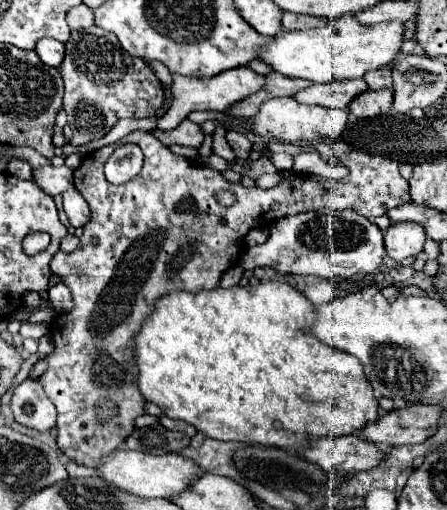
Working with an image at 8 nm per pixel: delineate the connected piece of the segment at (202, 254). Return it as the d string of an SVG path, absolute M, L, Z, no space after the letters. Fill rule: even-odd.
M134 131L134 133L126 135L124 139L112 143L112 145L106 145L106 147L98 149L96 153L86 155L86 157L82 159L82 165L74 171L74 187L82 193L82 197L84 197L86 203L90 205L92 217L90 217L90 221L84 225L84 235L80 237L80 249L76 249L76 251L72 251L72 253L58 251L58 253L54 255L52 263L50 263L52 273L58 275L58 277L64 281L64 285L70 289L74 307L72 307L68 313L60 313L60 315L50 323L50 337L52 337L56 349L54 349L52 355L46 357L48 369L38 377L40 383L42 383L42 387L44 387L44 391L46 391L46 395L52 399L52 403L54 403L54 407L56 407L56 411L58 411L58 447L60 447L60 451L62 451L68 459L72 459L72 461L76 461L76 463L80 463L80 465L86 465L86 467L96 467L96 463L98 463L104 455L112 453L112 451L132 433L132 429L134 429L134 419L144 413L144 411L142 411L144 397L140 395L140 391L138 391L138 387L136 387L136 361L132 361L132 359L134 359L134 355L132 355L132 351L134 351L134 341L132 341L132 339L134 339L134 337L132 337L132 335L138 333L142 321L148 317L148 313L150 313L150 309L154 307L154 301L156 301L158 297L166 295L166 293L170 293L170 291L176 291L176 289L198 291L198 289L214 289L214 287L218 287L222 273L224 273L226 269L230 269L230 267L236 263L236 259L238 259L238 257L234 257L234 247L242 247L242 245L244 245L244 237L246 237L246 233L248 233L250 229L266 227L266 225L274 223L276 219L290 217L290 215L300 215L300 213L308 213L308 211L318 211L318 209L324 209L324 207L334 207L334 209L336 209L338 205L340 205L342 209L352 209L352 211L356 211L356 213L362 215L362 217L374 219L374 217L378 217L378 215L384 215L388 209L398 207L398 205L404 205L404 203L410 201L410 195L408 195L408 181L402 179L402 175L398 173L398 163L396 163L396 161L392 161L392 159L388 159L388 157L380 157L380 155L362 153L362 151L350 151L350 153L338 157L338 163L350 169L350 173L342 179L342 195L330 195L330 189L328 189L330 185L328 185L324 179L312 179L314 175L304 175L304 173L296 173L296 171L280 171L280 183L278 183L276 187L272 187L272 189L266 189L266 191L264 191L264 189L258 189L258 187L244 187L242 183L230 183L230 181L226 181L226 179L222 177L220 171L216 171L216 169L212 169L212 167L206 167L206 165L200 167L200 165L196 165L196 163L192 163L192 161L188 161L188 159L184 159L184 157L174 155L174 153L172 153L168 147L164 147L156 137L152 137L150 133L144 133L144 131ZM126 143L138 143L138 145L140 145L140 149L144 151L144 167L142 167L142 171L140 171L132 181L128 181L128 183L124 183L124 185L112 185L112 183L108 183L106 177L104 177L104 163L108 161L108 157L110 157L120 145L126 145ZM218 189L228 189L228 191L232 191L232 193L236 195L236 203L234 203L232 207L226 207L226 209L224 209L224 207L214 199L214 193L216 193ZM102 401L110 401L110 403L114 403L114 405L118 407L118 413L116 413L110 421L100 421L100 419L98 419L98 405L100 405Z

